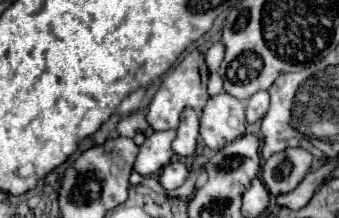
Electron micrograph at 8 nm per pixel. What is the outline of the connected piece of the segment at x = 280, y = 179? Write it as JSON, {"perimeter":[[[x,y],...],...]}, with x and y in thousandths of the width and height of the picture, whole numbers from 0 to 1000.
{"perimeter":[[[844,679],[832,697],[802,706],[773,761],[773,835],[791,881],[820,908],[826,890],[861,881],[903,789],[914,780],[920,706],[891,679]]]}

